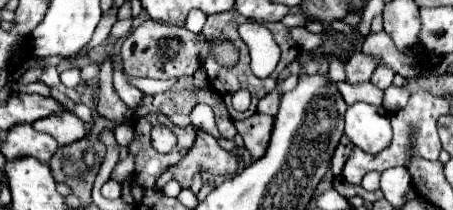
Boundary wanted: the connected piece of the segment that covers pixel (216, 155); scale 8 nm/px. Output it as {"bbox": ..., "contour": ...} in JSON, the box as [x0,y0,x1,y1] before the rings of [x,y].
{"bbox":[172,130,238,188],"contour":[[[198,130],[194,146],[188,150],[188,154],[172,166],[174,178],[182,184],[182,188],[190,188],[192,176],[200,170],[206,170],[210,174],[234,174],[238,168],[238,160],[234,154],[222,150],[214,136],[208,132]]]}

